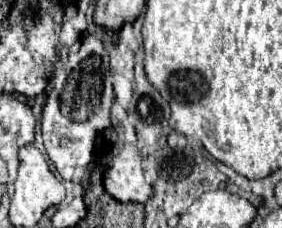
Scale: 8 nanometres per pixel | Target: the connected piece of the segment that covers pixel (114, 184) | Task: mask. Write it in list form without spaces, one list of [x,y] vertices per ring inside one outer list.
[[[114,101],[114,105],[112,105],[110,121],[112,121],[112,125],[108,129],[104,129],[104,141],[108,143],[108,151],[112,153],[112,159],[110,159],[108,169],[104,173],[104,189],[116,201],[122,201],[122,203],[128,203],[128,201],[146,203],[154,195],[154,187],[144,177],[140,151],[136,147],[136,131],[134,129],[122,129],[124,123],[126,123],[126,111],[118,101]]]

